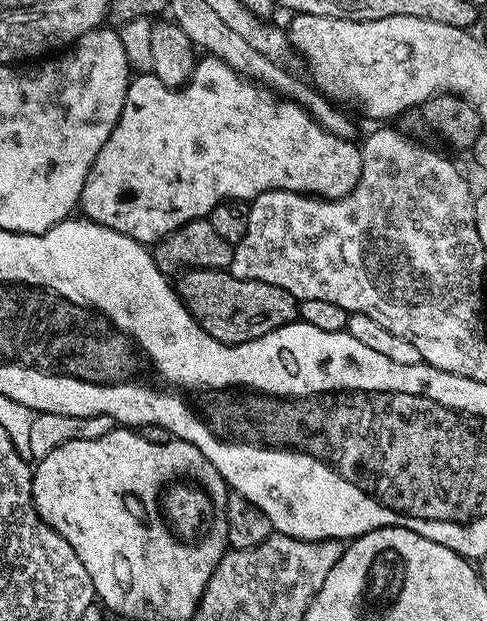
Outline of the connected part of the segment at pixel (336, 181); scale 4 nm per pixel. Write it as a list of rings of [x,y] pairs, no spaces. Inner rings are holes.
[[[209,54],[203,55],[195,63],[190,80],[181,88],[169,88],[153,74],[145,75],[135,75],[131,79],[128,94],[124,98],[124,110],[120,110],[120,118],[112,134],[108,134],[108,142],[100,146],[100,154],[96,154],[96,162],[92,162],[92,170],[88,170],[88,178],[84,182],[80,212],[85,219],[91,220],[96,226],[116,230],[118,235],[132,238],[143,246],[153,246],[168,234],[175,232],[180,226],[193,220],[209,217],[210,211],[221,200],[253,198],[272,190],[304,192],[312,196],[320,196],[324,200],[339,200],[358,184],[358,174],[362,166],[362,150],[355,141],[336,138],[336,134],[324,130],[295,100],[287,100],[285,96],[279,96],[263,84],[246,79],[220,58]]]

